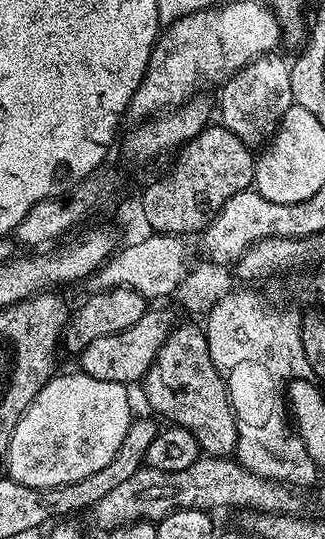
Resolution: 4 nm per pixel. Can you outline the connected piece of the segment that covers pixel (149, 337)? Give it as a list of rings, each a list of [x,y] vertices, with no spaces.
[[[149,309],[141,317],[141,321],[137,321],[137,325],[129,325],[129,329],[116,335],[97,337],[97,341],[89,341],[89,345],[85,345],[85,349],[77,355],[80,365],[83,366],[80,367],[82,374],[97,377],[97,381],[138,384],[153,365],[161,345],[165,345],[172,330],[173,322],[171,323],[169,312]]]

